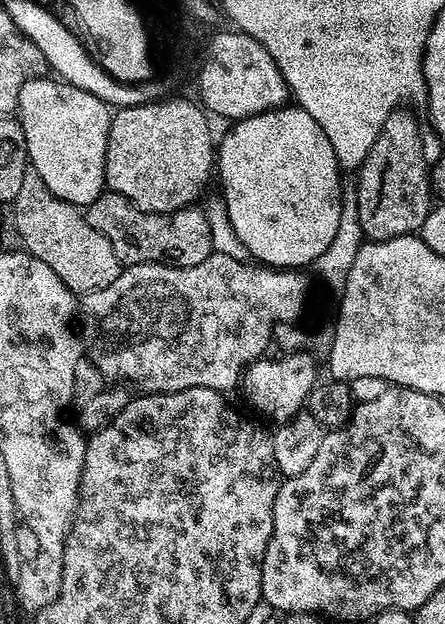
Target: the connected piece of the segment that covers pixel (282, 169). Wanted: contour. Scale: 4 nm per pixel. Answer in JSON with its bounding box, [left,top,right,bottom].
[218,107,342,270]

